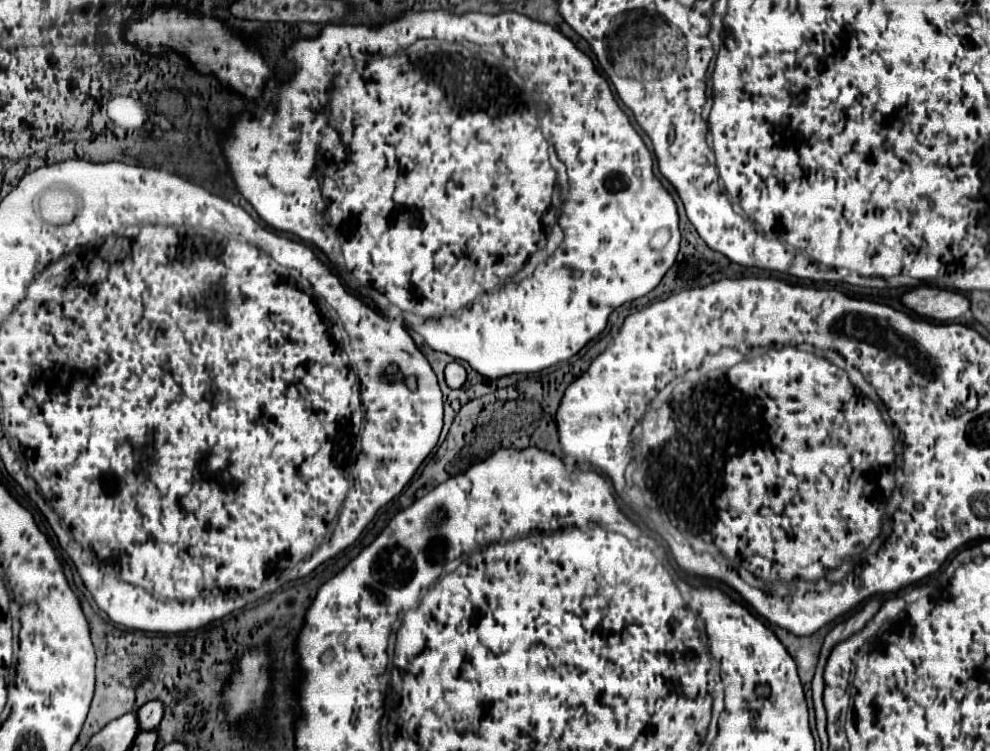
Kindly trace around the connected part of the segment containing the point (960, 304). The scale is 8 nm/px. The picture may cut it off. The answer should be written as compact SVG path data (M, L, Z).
M918 286L902 294L902 304L916 312L918 316L926 316L932 320L954 320L970 310L968 298L958 292L950 292L936 286Z

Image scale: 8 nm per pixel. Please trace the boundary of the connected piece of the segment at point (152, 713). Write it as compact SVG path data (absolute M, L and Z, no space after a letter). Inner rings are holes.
M150 700L146 706L138 710L138 722L142 730L156 730L158 722L164 716L164 704L158 700Z

